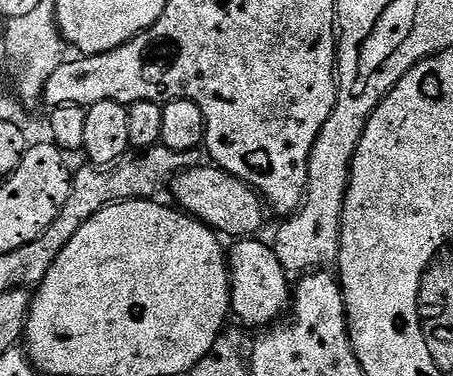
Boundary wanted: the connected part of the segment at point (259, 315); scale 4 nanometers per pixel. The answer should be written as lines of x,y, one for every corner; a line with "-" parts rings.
241,239
234,249
227,253
229,271
233,283
231,313
245,325
256,331
265,331
276,326
281,316
291,309
291,277
286,273
283,263
279,263
277,253
272,244
259,241
261,239

